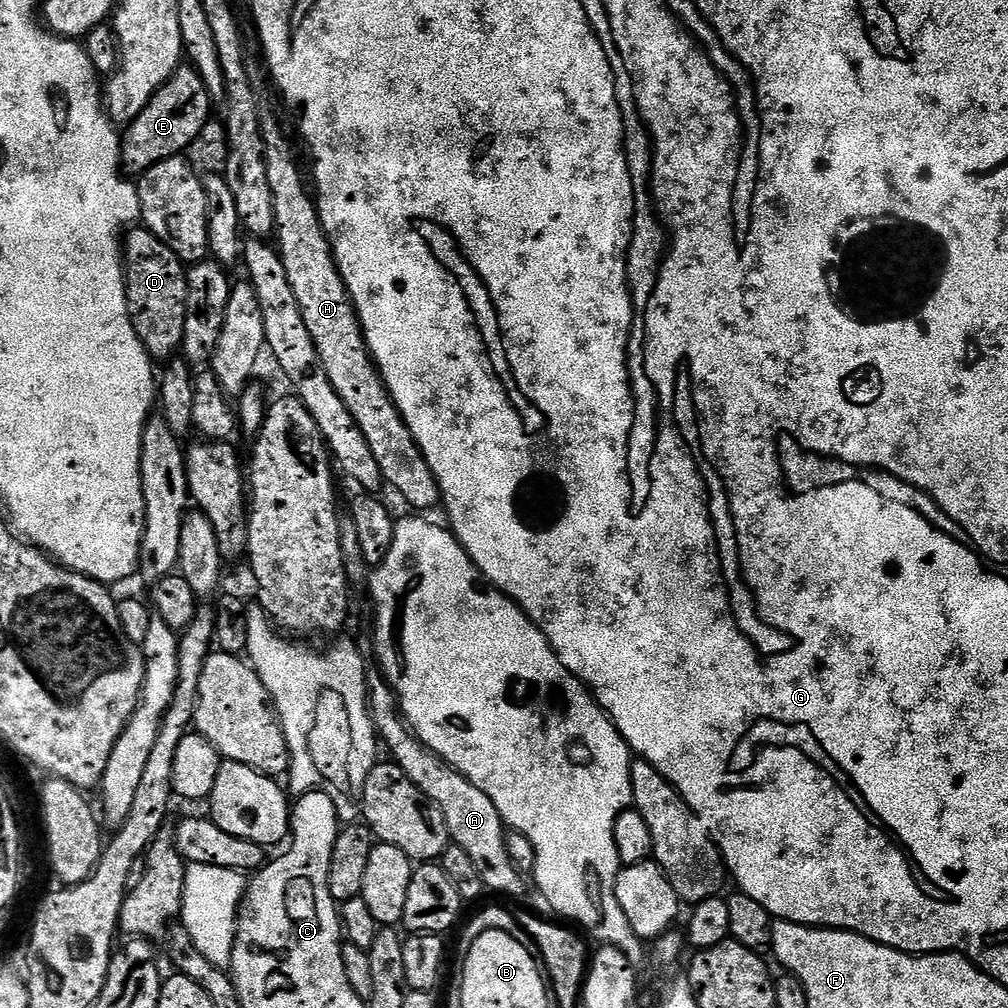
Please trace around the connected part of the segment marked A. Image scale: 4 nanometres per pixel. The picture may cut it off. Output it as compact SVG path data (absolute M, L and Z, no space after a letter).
M372 670L368 674L368 711L372 713L372 721L376 724L377 737L388 747L391 759L404 771L406 778L426 794L442 810L446 818L448 835L451 843L462 846L466 854L474 862L478 874L482 874L482 882L489 893L501 892L504 896L520 896L524 892L525 877L510 862L510 854L506 850L506 825L498 814L498 806L478 790L456 768L451 768L440 756L435 756L408 727L396 699L395 692L379 671Z

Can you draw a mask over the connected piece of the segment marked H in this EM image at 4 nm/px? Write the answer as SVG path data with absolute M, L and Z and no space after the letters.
M268 106L261 107L260 121L262 122L264 149L268 159L270 194L274 198L274 222L276 223L274 244L282 258L282 266L286 266L286 275L290 277L290 287L294 290L294 298L298 298L298 310L302 310L302 319L306 321L306 330L310 330L310 338L318 350L318 358L322 358L322 366L326 370L330 382L334 385L334 390L338 390L338 398L342 398L346 410L350 410L350 415L354 417L358 430L362 430L363 436L366 437L366 442L370 445L371 452L374 453L374 459L378 462L378 470L382 470L384 475L385 485L389 489L392 487L412 507L409 509L420 514L428 514L435 504L437 507L441 503L438 482L434 478L418 442L414 442L414 434L410 434L402 414L392 401L388 387L385 386L384 380L380 376L380 369L372 361L372 353L368 351L368 343L364 341L364 331L360 325L356 307L352 305L352 299L344 285L340 268L336 265L332 243L324 233L313 193L310 191L309 185L308 188L304 185L304 176L300 173L296 152L292 149L292 144L288 141L288 136L284 133L279 118L268 109Z

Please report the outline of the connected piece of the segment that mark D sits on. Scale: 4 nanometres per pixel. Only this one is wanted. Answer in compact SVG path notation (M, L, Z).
M132 226L122 240L124 253L124 284L128 287L128 313L134 334L144 344L148 355L156 362L167 362L184 347L186 334L186 298L188 268L146 227Z

